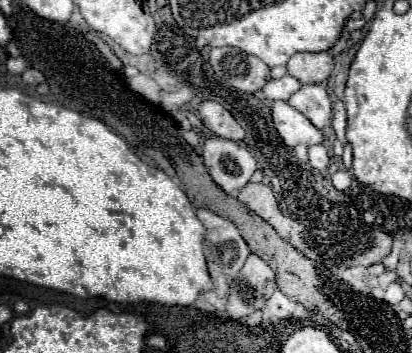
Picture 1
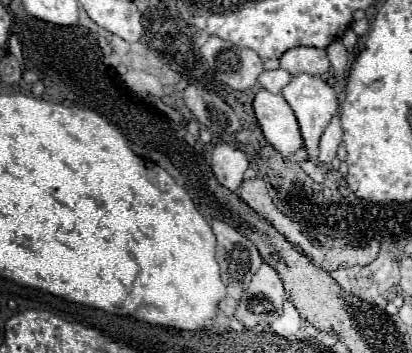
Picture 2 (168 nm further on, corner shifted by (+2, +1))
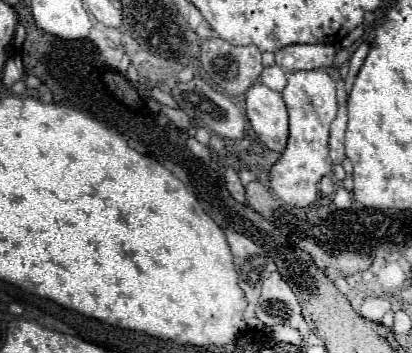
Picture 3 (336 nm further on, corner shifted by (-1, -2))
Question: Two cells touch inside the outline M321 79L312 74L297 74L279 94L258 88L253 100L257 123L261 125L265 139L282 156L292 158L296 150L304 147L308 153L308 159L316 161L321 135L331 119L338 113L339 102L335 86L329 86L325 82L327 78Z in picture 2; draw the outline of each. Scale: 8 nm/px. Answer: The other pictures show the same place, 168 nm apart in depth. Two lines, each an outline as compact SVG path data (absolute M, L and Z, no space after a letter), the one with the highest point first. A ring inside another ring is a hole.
M297 74L289 84L286 84L282 91L286 103L293 109L293 113L299 123L308 159L313 162L316 161L319 153L318 145L323 131L325 131L331 119L338 113L339 97L335 93L335 86L329 86L325 82L327 78L324 77L323 80L321 79L319 76L313 76L312 74Z
M258 88L253 106L265 139L282 156L292 158L296 150L304 147L297 118L282 93L273 94Z

